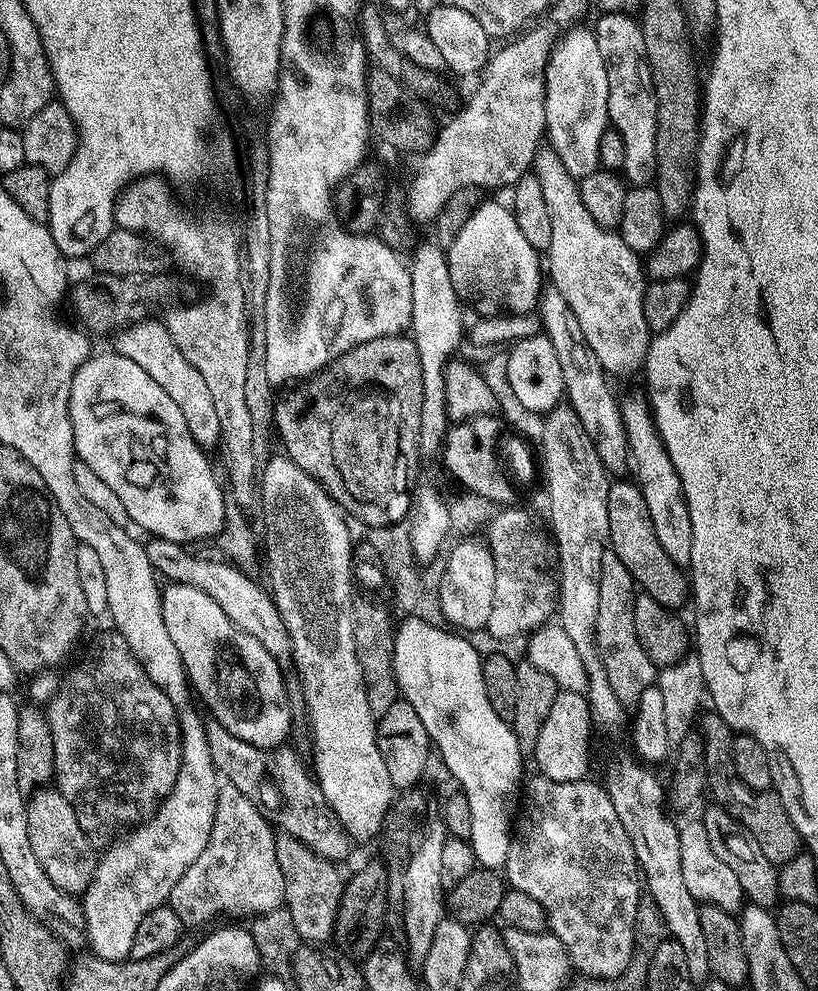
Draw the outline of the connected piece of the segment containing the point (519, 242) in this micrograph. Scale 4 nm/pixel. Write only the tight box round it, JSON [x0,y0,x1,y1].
[446,202,546,314]

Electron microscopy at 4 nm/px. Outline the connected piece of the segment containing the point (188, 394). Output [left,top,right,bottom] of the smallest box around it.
[114,319,221,449]

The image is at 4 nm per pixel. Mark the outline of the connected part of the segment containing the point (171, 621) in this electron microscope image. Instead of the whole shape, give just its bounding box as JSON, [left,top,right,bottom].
[160,583,292,749]

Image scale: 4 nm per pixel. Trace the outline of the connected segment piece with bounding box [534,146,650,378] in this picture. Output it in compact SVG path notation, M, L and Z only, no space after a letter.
M544 146L537 151L534 161L534 175L538 178L538 182L542 182L542 195L546 198L546 210L550 210L550 227L554 229L554 234L550 234L550 246L546 249L546 276L550 281L551 287L556 288L558 294L562 294L562 298L566 298L570 310L574 310L574 318L578 318L578 326L582 326L582 334L586 338L586 346L590 346L590 350L594 350L594 358L598 358L598 362L602 362L605 373L612 378L614 376L632 376L635 372L637 375L644 367L644 359L648 353L648 345L650 343L650 329L644 317L646 268L642 263L641 257L634 250L630 250L630 246L626 246L626 242L622 242L619 231L611 228L601 228L598 222L594 222L594 218L590 215L590 210L586 210L586 206L582 206L580 185L577 177L569 174L566 166L562 166L558 154L552 151L551 147Z

